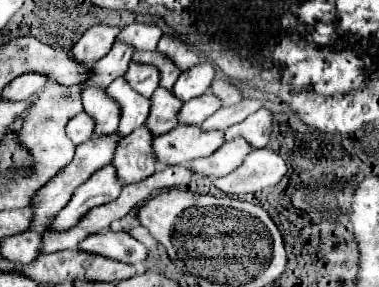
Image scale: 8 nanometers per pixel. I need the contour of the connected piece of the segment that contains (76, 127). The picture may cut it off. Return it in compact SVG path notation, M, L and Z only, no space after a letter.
M84 111L78 113L74 119L70 119L70 123L66 125L66 133L70 141L74 141L76 145L88 141L92 137L92 129L94 129L94 121Z

